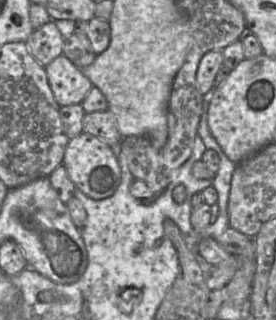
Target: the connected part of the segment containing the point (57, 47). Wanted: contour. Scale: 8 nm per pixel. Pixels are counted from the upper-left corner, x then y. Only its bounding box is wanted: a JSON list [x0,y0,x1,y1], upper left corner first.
[26,20,65,66]

